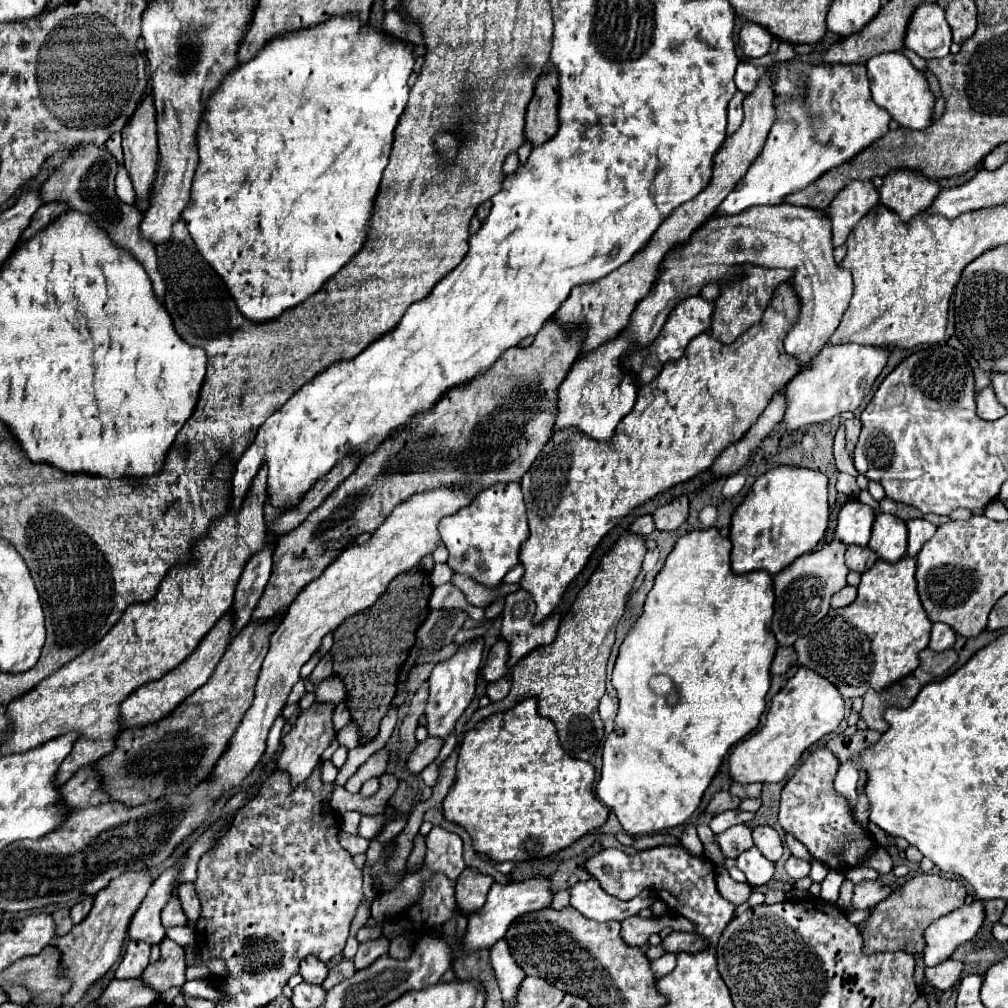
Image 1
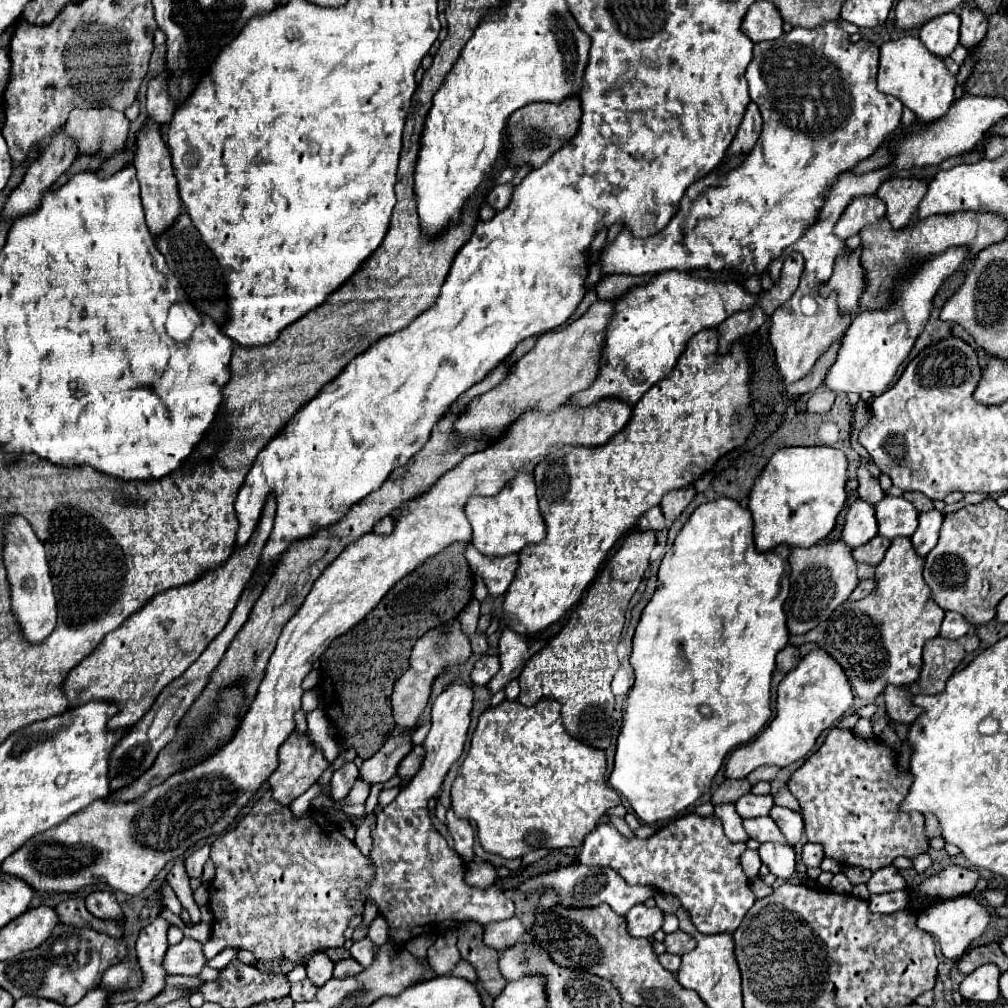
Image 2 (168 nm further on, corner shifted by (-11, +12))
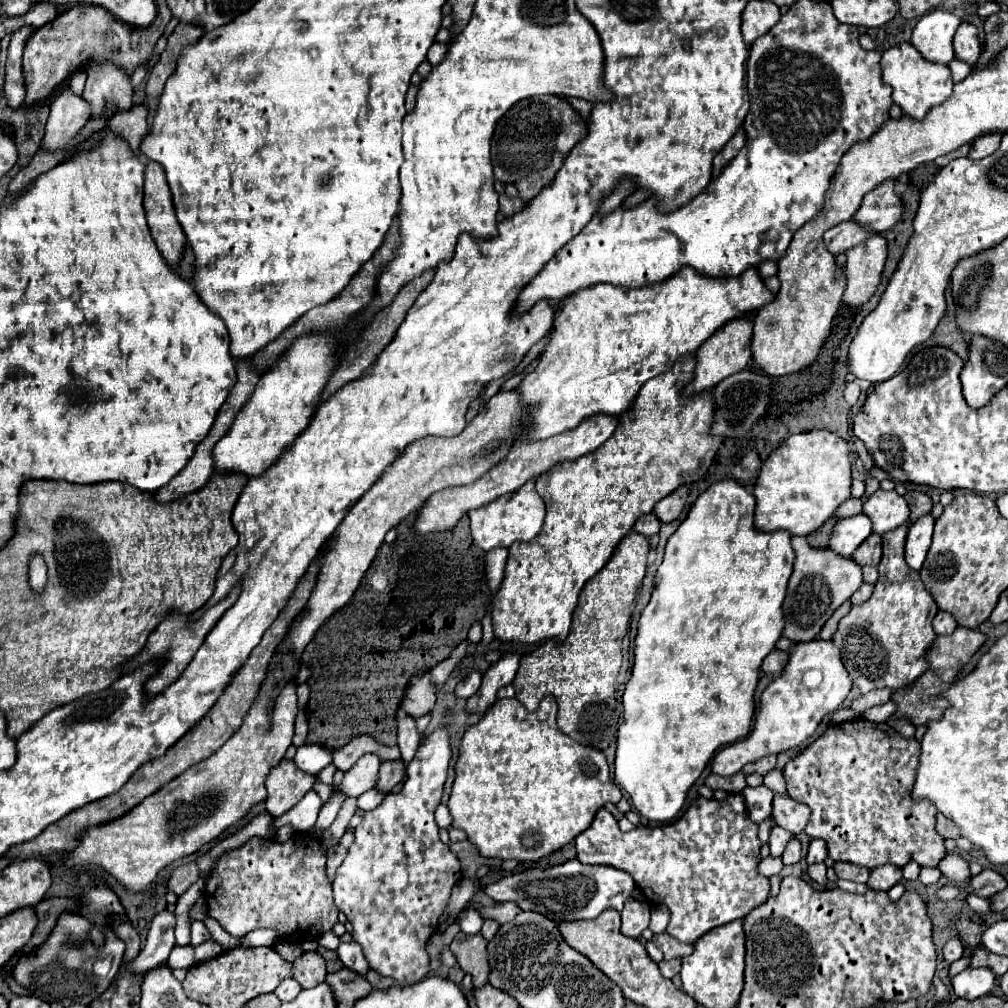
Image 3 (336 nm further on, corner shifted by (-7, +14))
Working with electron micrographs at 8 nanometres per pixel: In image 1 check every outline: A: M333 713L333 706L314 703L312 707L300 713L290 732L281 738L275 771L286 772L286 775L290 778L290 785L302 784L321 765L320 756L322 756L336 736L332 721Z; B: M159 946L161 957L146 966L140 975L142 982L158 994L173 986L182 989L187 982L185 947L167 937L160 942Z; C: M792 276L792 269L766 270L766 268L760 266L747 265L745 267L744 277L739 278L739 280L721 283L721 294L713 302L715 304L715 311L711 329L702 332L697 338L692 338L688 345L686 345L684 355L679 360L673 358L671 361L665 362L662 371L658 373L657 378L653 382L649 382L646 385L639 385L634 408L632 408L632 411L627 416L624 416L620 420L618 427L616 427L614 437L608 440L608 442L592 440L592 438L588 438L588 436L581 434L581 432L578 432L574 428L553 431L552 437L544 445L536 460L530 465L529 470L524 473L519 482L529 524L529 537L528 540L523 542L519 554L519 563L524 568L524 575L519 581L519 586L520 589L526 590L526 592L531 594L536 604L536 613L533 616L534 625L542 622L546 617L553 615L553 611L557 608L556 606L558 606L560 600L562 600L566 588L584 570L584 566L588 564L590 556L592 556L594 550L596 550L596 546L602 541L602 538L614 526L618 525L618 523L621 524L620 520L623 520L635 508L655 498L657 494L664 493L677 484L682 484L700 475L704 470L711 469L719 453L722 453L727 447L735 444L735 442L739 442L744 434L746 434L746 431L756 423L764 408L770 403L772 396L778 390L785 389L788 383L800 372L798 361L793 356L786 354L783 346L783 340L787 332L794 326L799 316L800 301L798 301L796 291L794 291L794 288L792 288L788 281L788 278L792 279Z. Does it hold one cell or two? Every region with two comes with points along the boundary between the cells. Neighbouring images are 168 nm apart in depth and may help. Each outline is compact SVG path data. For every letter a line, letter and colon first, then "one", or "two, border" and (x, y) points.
A: one
B: one
C: two, border (787, 281), (781, 283), (773, 291), (761, 317), (729, 344), (723, 343), (708, 332)

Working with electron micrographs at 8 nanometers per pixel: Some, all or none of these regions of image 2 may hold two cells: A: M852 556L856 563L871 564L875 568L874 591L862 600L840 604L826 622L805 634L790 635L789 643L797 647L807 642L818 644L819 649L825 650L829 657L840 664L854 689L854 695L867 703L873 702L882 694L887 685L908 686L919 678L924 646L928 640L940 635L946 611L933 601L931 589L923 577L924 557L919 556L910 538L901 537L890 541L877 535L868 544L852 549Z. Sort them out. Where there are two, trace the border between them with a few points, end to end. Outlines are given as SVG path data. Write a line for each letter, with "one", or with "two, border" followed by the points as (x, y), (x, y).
A: two, border (891, 541), (886, 552), (874, 567)

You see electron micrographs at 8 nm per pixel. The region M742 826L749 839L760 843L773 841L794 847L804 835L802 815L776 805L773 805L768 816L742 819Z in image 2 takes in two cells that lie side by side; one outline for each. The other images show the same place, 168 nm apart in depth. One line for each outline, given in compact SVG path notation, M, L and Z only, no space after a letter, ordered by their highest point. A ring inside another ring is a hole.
M773 805L768 815L777 824L779 830L781 830L787 845L794 847L795 844L800 842L802 835L804 835L804 820L802 815L789 810L789 808L776 805Z
M769 815L742 819L742 826L749 835L749 839L757 840L760 843L768 841L786 843L781 830Z

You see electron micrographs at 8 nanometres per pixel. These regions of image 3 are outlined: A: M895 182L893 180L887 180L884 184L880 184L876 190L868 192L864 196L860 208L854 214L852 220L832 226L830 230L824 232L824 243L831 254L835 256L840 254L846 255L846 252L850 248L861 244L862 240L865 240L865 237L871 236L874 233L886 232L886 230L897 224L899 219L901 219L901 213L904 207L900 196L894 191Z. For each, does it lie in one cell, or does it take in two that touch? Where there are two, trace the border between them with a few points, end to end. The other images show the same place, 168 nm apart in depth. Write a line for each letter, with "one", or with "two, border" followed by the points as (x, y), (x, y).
A: two, border (852, 221), (863, 228), (874, 232)

